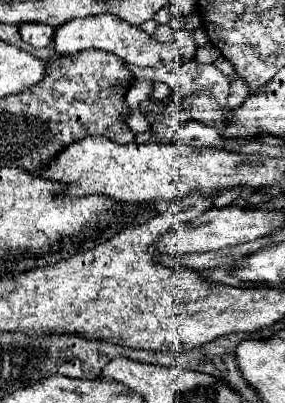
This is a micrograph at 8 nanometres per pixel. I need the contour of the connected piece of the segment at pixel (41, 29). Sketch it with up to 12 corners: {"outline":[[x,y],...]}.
{"outline":[[21,24],[21,38],[35,48],[53,44],[47,24]]}

